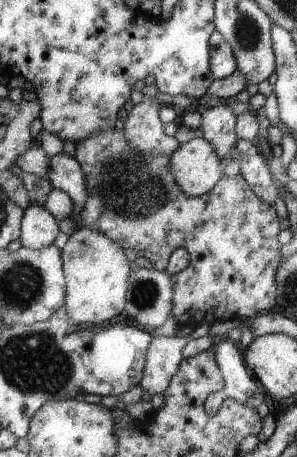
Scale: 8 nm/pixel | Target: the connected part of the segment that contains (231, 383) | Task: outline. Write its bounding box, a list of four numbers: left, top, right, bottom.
[205,337,267,417]

